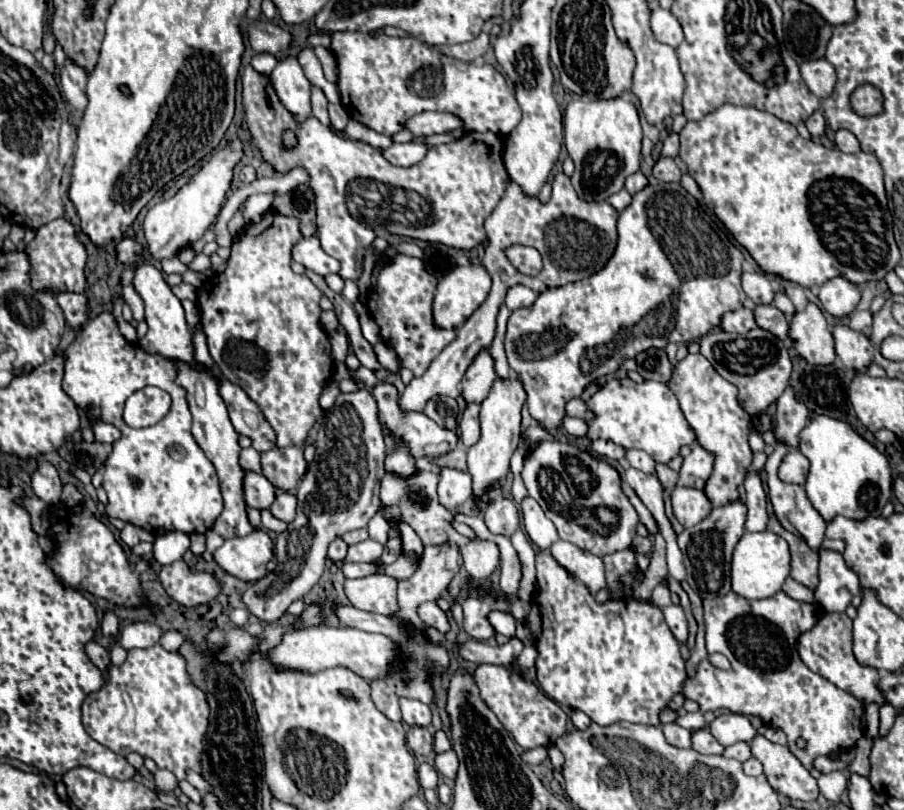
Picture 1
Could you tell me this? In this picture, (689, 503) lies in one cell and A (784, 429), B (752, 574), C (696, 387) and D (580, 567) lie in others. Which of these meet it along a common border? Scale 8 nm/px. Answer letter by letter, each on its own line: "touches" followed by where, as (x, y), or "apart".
A: apart
B: apart
C: touches (708, 499)
D: apart

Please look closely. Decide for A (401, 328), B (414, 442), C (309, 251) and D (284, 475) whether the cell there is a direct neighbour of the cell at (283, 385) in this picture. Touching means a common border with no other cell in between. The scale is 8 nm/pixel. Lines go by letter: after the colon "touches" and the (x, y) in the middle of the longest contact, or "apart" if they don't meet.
A: apart
B: touches (333, 370)
C: touches (292, 248)
D: touches (296, 446)

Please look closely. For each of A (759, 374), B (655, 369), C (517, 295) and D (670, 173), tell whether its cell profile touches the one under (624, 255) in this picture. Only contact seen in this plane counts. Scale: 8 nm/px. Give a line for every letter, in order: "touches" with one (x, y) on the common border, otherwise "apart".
A: touches (708, 332)
B: touches (648, 348)
C: touches (527, 306)
D: touches (666, 181)

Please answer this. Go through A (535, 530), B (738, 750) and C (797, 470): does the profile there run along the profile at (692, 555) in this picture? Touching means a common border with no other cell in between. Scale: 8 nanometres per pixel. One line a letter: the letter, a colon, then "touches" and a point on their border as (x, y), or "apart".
A: apart
B: apart
C: apart

